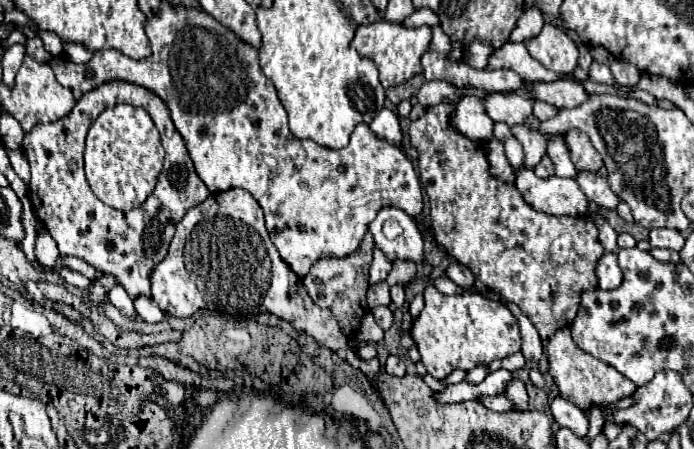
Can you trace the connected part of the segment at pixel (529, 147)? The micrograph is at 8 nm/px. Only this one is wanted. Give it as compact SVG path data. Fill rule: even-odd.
M514 125L512 133L520 137L520 143L524 147L524 165L538 165L546 153L546 137L540 131L528 129L526 125Z

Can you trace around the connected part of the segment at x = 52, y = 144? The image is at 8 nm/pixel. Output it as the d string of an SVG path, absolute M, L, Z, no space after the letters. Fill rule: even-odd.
M120 79L108 81L92 89L92 93L86 93L74 105L68 117L46 125L40 123L30 133L26 133L22 141L22 151L32 171L32 179L28 183L29 198L33 202L39 221L58 243L60 253L80 257L92 267L96 267L98 271L114 275L116 281L128 291L132 299L138 295L150 297L150 271L152 271L152 265L164 259L168 243L172 241L172 235L174 235L174 227L176 227L174 223L180 221L190 207L200 205L210 195L208 187L194 171L186 143L170 119L168 105L156 93L136 83L128 83ZM120 101L128 101L130 105L140 105L148 109L156 129L162 135L162 145L166 149L164 169L158 177L156 189L148 195L144 205L130 211L120 211L104 205L92 193L84 175L86 133L92 121L106 107L112 107ZM146 229L152 231L152 239L154 239L152 247L148 247L146 243Z

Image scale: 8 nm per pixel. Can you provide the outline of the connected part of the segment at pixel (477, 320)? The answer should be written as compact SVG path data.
M434 285L426 287L426 305L414 319L410 335L422 355L426 371L436 379L448 377L454 369L470 371L476 365L488 365L494 359L520 351L518 321L502 303L478 293L442 295Z

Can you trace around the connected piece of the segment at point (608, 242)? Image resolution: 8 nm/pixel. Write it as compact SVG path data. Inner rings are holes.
M602 215L596 217L596 223L600 225L600 241L604 241L604 247L606 247L610 253L618 255L618 253L620 253L620 247L618 247L618 243L616 243L616 239L618 239L616 231L612 231L612 227L608 225L608 221L604 221Z

